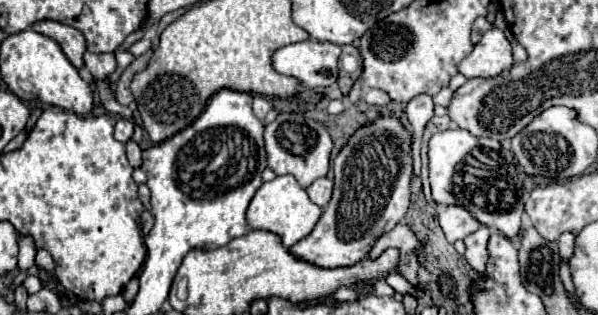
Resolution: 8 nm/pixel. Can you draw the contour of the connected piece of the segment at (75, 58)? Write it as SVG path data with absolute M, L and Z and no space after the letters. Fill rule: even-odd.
M38 21L32 25L34 31L54 39L60 49L66 53L68 61L76 67L76 69L84 69L84 53L86 53L86 39L84 35L70 27L70 25L64 25L64 23L58 23L58 21Z

